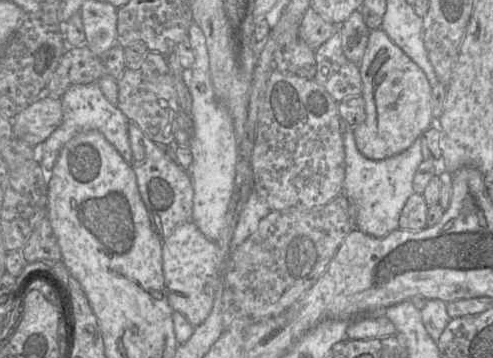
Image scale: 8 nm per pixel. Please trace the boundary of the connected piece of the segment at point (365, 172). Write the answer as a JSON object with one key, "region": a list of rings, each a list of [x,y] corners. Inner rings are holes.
{"region":[[[353,128],[343,134],[345,151],[345,179],[343,193],[353,208],[354,228],[373,237],[382,238],[399,228],[399,218],[408,198],[415,193],[413,179],[424,161],[421,138],[405,151],[383,160],[370,160],[358,150]]]}

